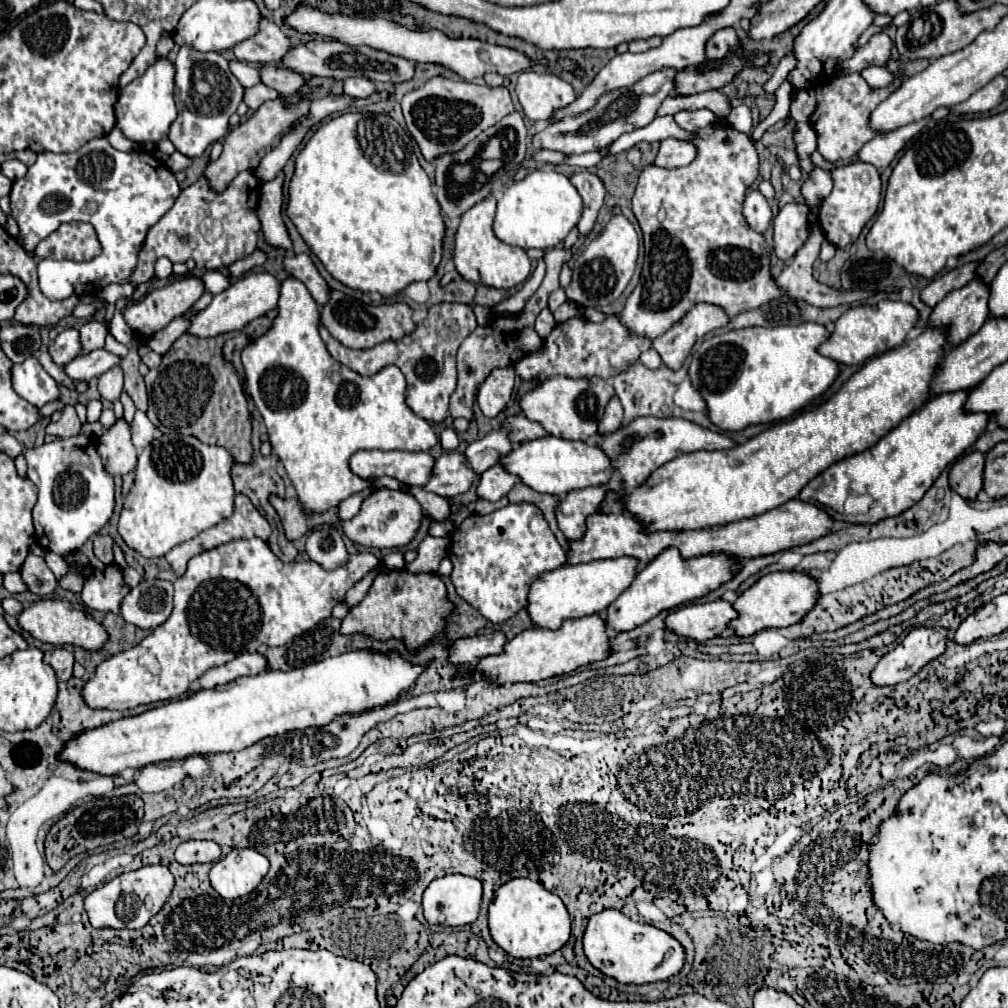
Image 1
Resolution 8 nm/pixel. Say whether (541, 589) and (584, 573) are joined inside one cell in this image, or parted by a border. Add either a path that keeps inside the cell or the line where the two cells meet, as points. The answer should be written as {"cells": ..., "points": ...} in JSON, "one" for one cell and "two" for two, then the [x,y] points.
{"cells":"one","points":[[546,593]]}

